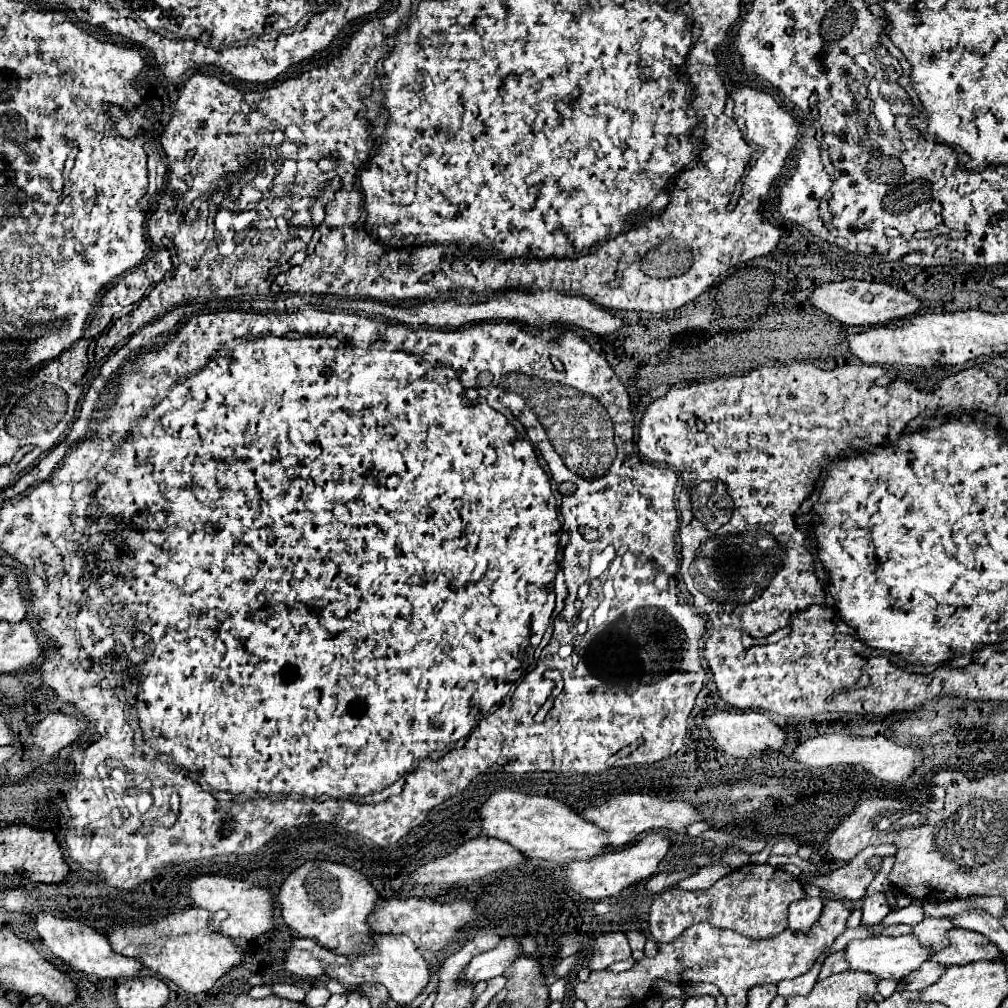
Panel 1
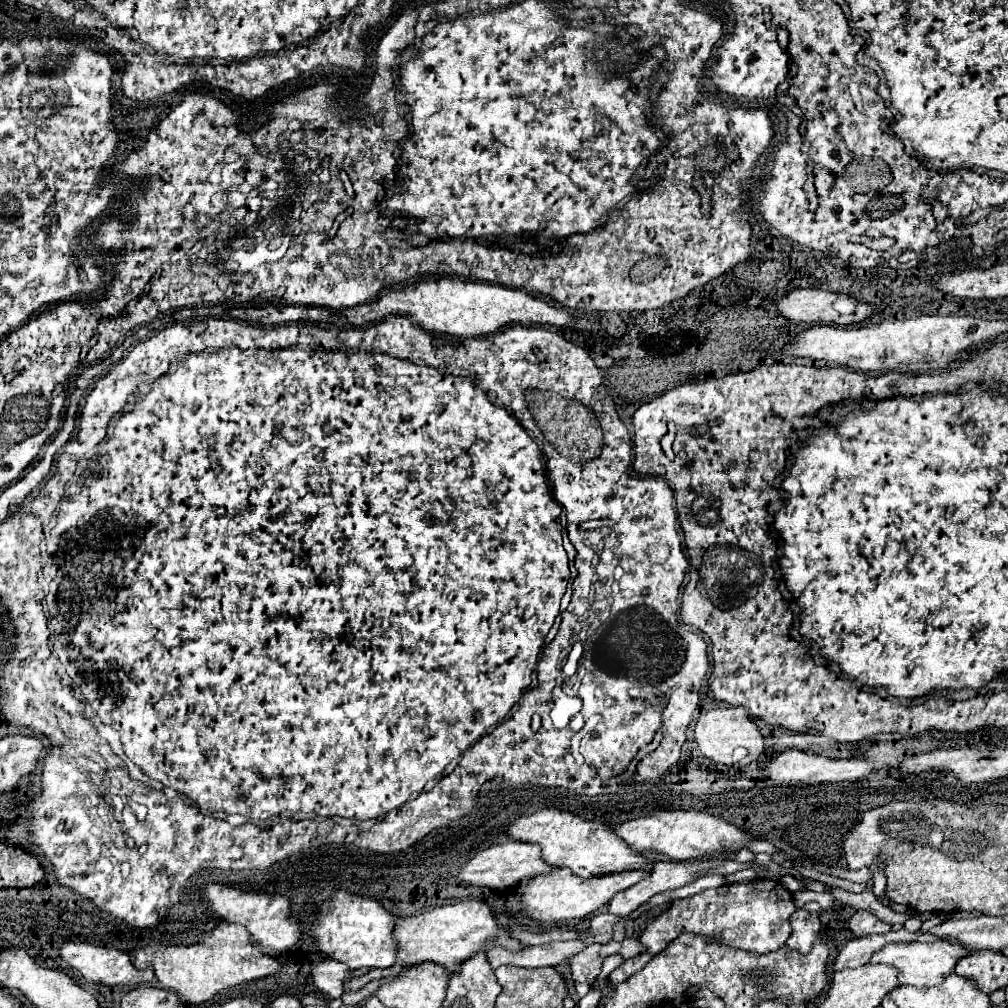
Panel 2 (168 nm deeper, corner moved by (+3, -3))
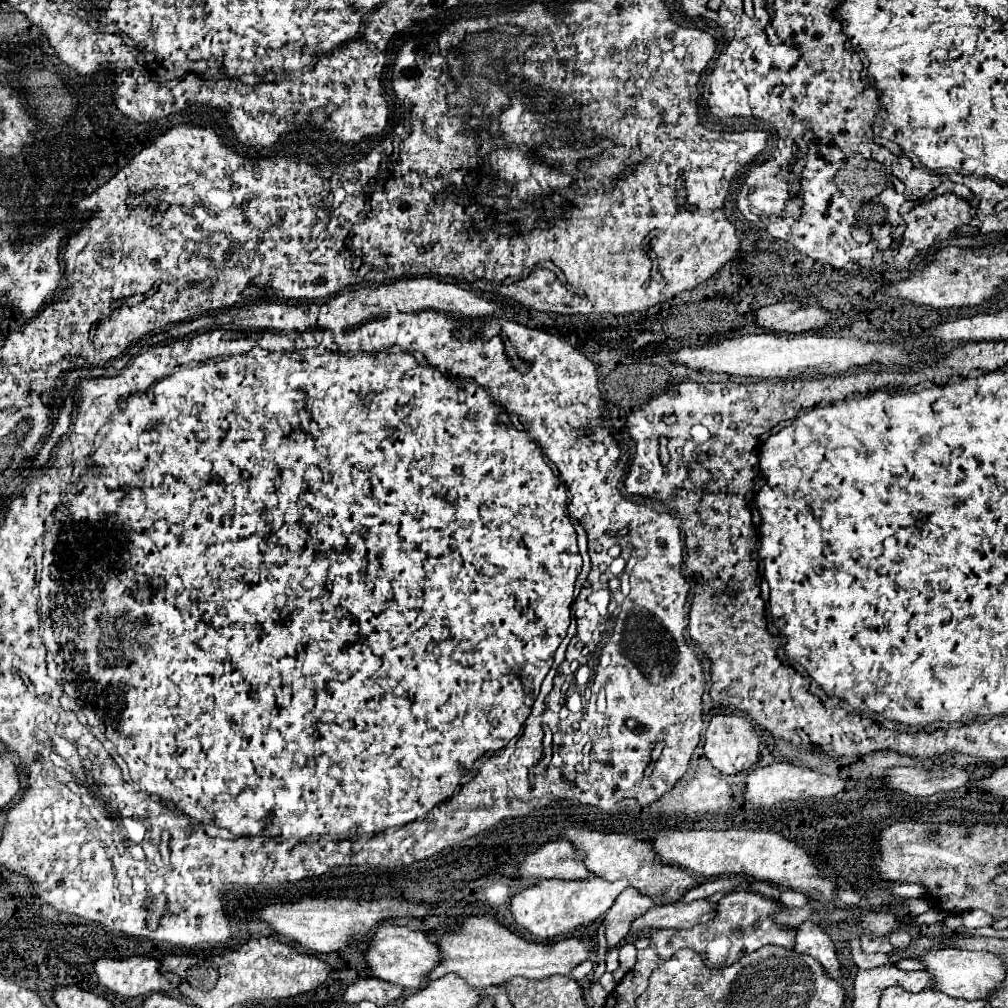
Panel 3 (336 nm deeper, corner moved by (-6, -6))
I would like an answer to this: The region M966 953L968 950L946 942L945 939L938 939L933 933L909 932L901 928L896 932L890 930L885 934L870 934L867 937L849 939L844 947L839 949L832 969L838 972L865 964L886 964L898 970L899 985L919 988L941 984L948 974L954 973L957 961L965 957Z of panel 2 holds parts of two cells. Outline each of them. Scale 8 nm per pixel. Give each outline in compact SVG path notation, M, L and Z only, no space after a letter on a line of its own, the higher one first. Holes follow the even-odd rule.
M901 928L894 932L886 932L885 934L870 934L867 937L862 936L858 939L849 939L844 947L839 949L839 953L832 964L834 972L846 969L853 969L868 964L873 952L885 947L889 943L904 942L933 942L938 940L933 933L925 932L909 932L905 928Z
M938 939L933 942L914 941L889 943L885 947L873 952L868 964L886 964L894 966L899 972L899 985L919 988L941 984L948 974L954 973L957 961L965 957L966 953L968 953L968 950L946 942L945 939Z

